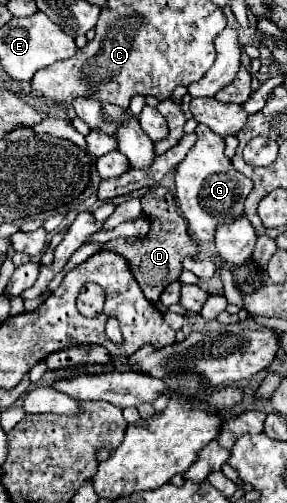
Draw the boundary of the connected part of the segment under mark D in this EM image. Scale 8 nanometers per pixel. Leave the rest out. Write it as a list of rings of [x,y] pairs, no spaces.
[[[152,187],[144,197],[142,197],[142,210],[146,217],[150,218],[150,231],[146,237],[122,237],[116,241],[108,241],[104,249],[108,251],[116,251],[122,253],[122,257],[126,257],[130,261],[130,267],[134,271],[136,281],[140,283],[144,297],[152,303],[158,301],[160,293],[174,281],[178,281],[180,273],[182,273],[182,261],[186,257],[196,259],[200,249],[198,245],[192,241],[188,227],[184,223],[184,219],[180,217],[178,209],[176,209],[176,201],[174,195],[166,189],[166,187]]]

